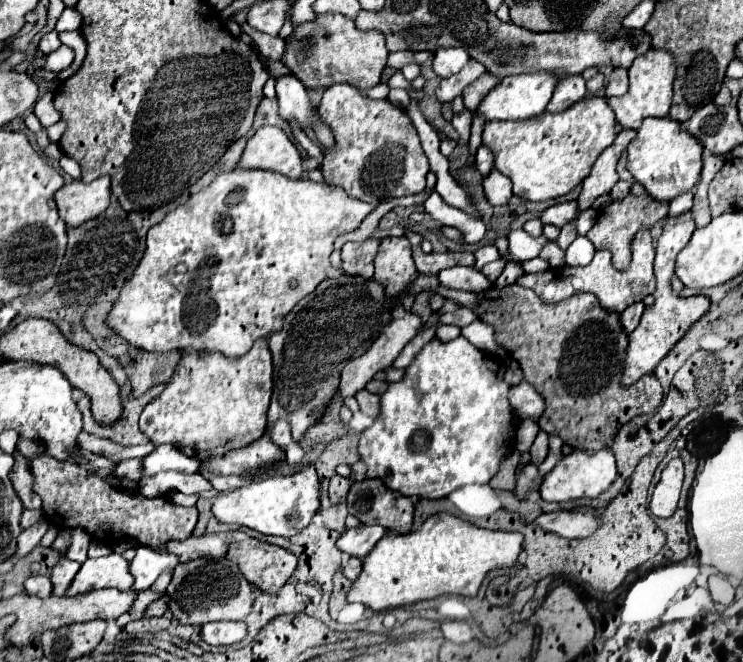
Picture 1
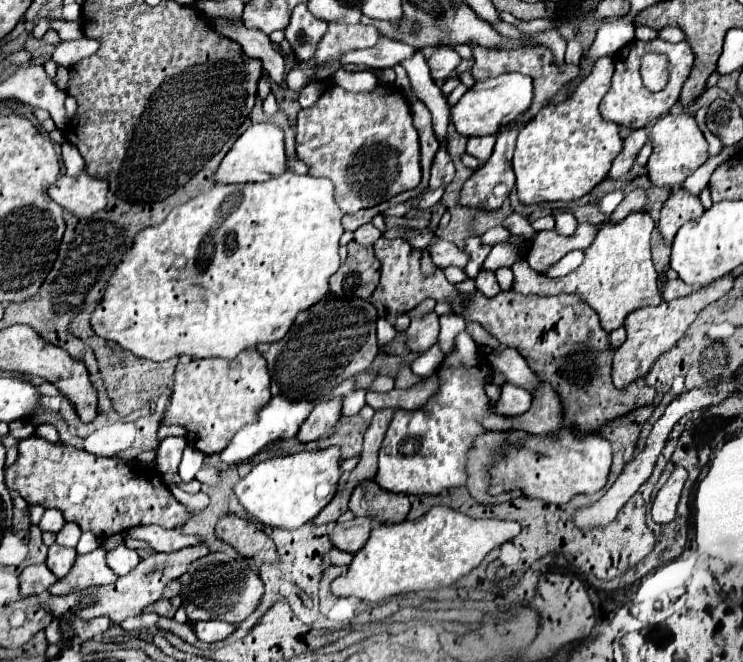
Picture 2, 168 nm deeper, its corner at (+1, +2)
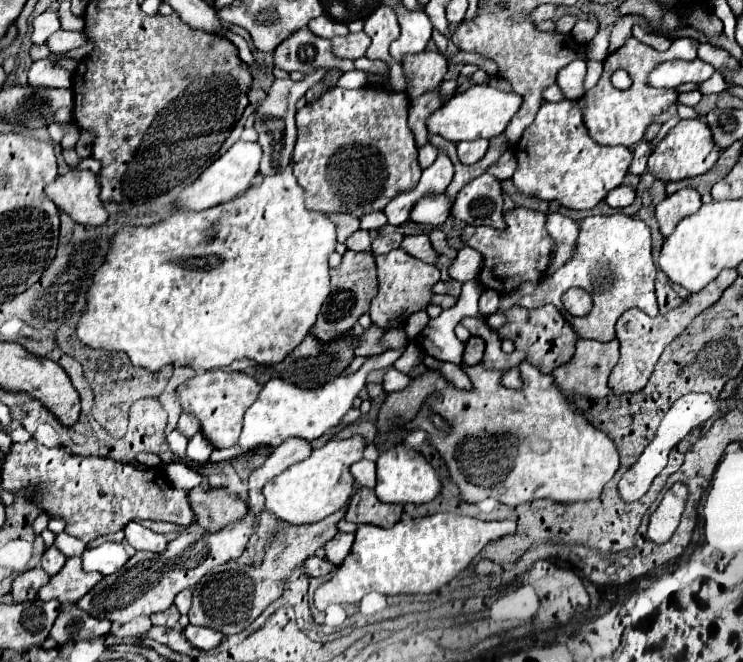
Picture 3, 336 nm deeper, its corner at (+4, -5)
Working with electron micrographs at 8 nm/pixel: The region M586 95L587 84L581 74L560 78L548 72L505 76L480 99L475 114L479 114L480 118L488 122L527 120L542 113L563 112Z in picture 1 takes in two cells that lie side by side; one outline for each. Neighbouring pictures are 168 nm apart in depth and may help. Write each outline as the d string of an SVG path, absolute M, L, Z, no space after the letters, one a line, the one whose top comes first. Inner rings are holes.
M548 72L505 76L480 99L475 114L479 114L480 118L488 122L535 118L535 116L545 113L546 105L550 102L550 97L552 97L554 87L556 87L559 79L556 74L549 74Z
M581 74L561 76L554 87L550 102L546 105L545 113L563 112L586 95L588 95L587 84Z

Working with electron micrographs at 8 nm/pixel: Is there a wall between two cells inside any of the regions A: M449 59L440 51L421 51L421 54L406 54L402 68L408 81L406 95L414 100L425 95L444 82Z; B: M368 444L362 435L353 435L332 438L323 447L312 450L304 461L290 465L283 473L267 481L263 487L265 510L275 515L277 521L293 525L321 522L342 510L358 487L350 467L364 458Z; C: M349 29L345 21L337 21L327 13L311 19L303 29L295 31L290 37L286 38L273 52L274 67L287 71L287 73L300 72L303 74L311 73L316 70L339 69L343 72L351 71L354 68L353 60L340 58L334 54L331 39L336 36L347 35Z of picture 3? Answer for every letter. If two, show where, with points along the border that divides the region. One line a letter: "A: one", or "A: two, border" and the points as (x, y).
A: one
B: one
C: two, border (306, 26), (317, 36), (330, 40)

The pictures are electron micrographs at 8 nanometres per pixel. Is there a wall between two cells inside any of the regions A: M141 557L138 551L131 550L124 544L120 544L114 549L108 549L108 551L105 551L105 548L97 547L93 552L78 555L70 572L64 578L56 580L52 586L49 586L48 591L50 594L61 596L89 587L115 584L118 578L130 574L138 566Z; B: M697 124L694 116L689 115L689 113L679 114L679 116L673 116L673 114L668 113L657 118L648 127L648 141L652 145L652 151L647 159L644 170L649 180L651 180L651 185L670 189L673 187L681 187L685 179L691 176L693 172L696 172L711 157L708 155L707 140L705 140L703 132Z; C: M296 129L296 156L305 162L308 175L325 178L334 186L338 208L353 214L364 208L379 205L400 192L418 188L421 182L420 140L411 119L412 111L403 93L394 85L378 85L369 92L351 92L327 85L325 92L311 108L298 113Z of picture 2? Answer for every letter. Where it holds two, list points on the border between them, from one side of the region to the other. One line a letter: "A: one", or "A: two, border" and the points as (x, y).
A: two, border (106, 551), (105, 563), (120, 576)
B: one
C: one

